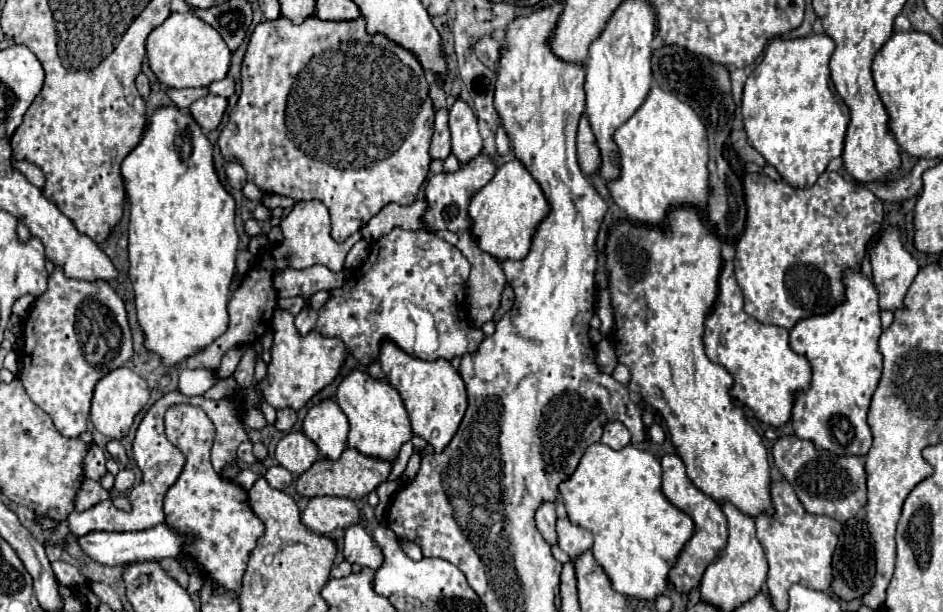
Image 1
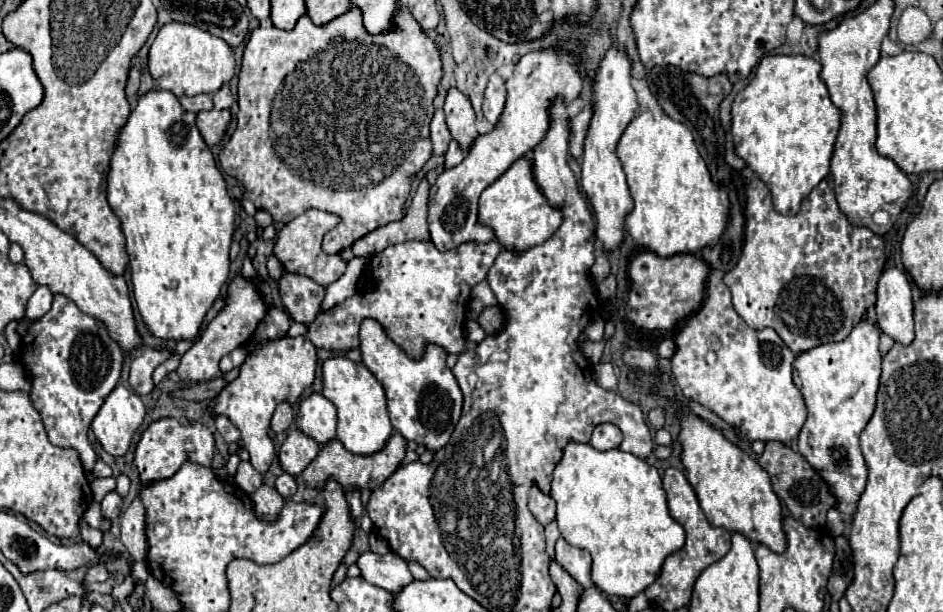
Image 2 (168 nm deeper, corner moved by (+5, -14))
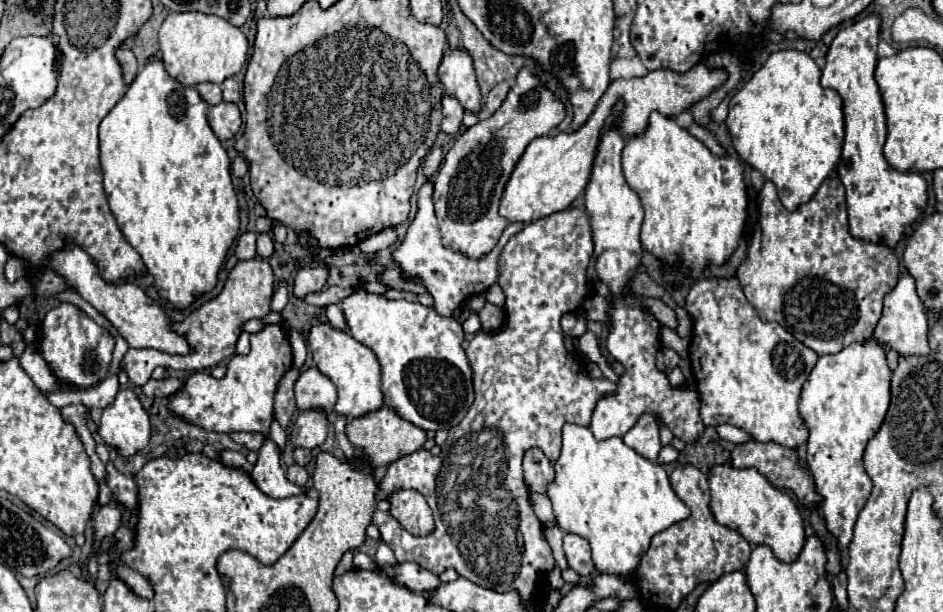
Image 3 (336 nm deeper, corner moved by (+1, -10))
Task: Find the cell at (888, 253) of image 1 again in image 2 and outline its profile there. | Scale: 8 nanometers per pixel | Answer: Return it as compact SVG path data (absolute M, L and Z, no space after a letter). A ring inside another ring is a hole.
M885 269L877 283L877 325L891 339L909 345L913 341L911 283L905 271Z

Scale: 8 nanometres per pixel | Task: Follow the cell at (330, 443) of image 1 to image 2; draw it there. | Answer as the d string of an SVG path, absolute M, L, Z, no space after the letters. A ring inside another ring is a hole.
M313 393L299 403L297 413L297 427L311 439L315 439L319 445L327 445L335 439L337 429L337 411L331 401L327 401L323 395Z

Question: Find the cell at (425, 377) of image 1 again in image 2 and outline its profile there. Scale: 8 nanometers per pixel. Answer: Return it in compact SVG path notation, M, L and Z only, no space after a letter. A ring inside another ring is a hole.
M365 319L361 323L359 339L365 367L379 379L387 393L387 409L393 429L407 441L415 441L431 453L445 447L461 417L463 405L461 389L451 369L445 365L445 351L437 345L429 345L423 359L413 361L385 335L381 323L373 319Z

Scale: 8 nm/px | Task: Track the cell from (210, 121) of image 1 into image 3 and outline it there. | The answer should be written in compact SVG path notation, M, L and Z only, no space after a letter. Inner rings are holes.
M219 103L209 109L209 125L213 133L225 141L231 139L241 127L241 113L235 103Z

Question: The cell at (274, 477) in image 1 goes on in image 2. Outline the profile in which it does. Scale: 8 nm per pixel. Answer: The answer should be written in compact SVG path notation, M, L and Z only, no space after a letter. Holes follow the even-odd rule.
M283 473L275 479L275 489L279 491L279 495L283 499L289 499L289 495L295 495L295 491L297 491L297 481L289 473Z

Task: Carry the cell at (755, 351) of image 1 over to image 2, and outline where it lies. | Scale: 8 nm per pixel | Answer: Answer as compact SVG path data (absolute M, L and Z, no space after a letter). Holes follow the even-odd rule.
M711 271L707 279L707 295L697 313L693 313L681 331L675 335L675 355L671 359L673 377L681 387L685 399L691 399L713 413L717 413L723 421L735 425L747 439L751 441L779 441L789 443L797 439L805 417L807 407L803 403L803 395L799 387L795 387L791 377L791 365L795 361L795 353L781 341L775 329L755 331L751 329L733 309L731 291L723 283L725 271Z

